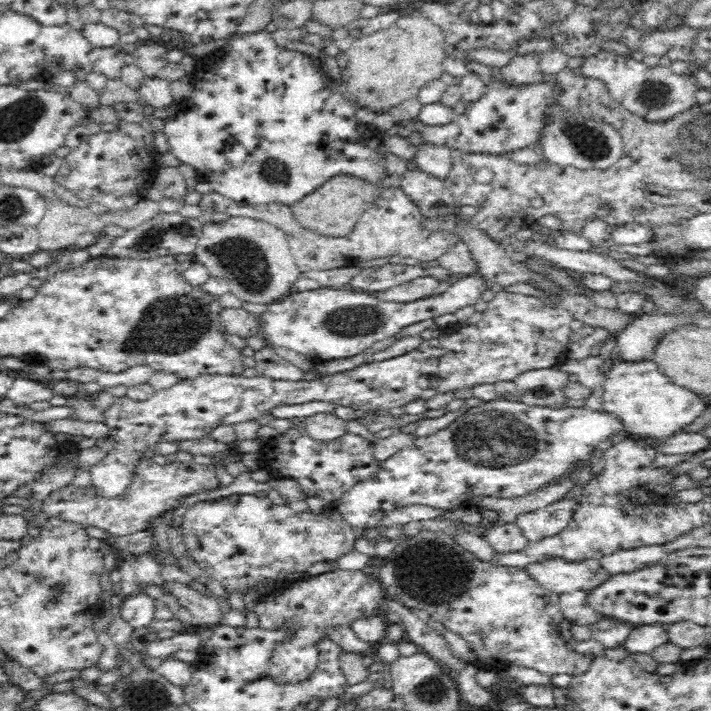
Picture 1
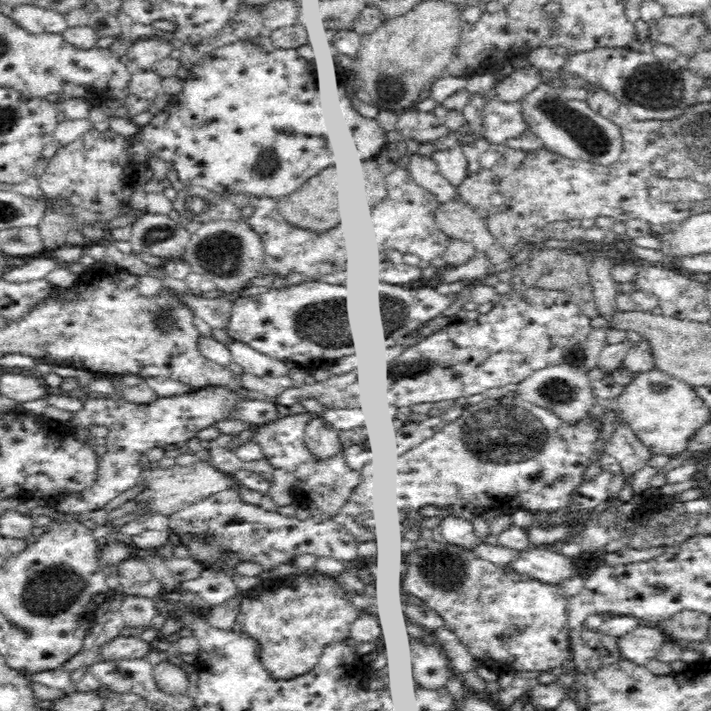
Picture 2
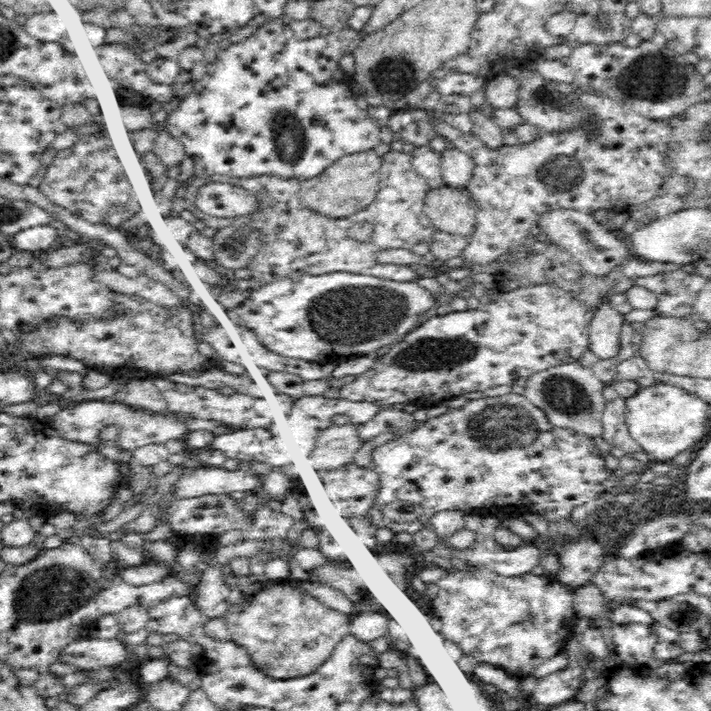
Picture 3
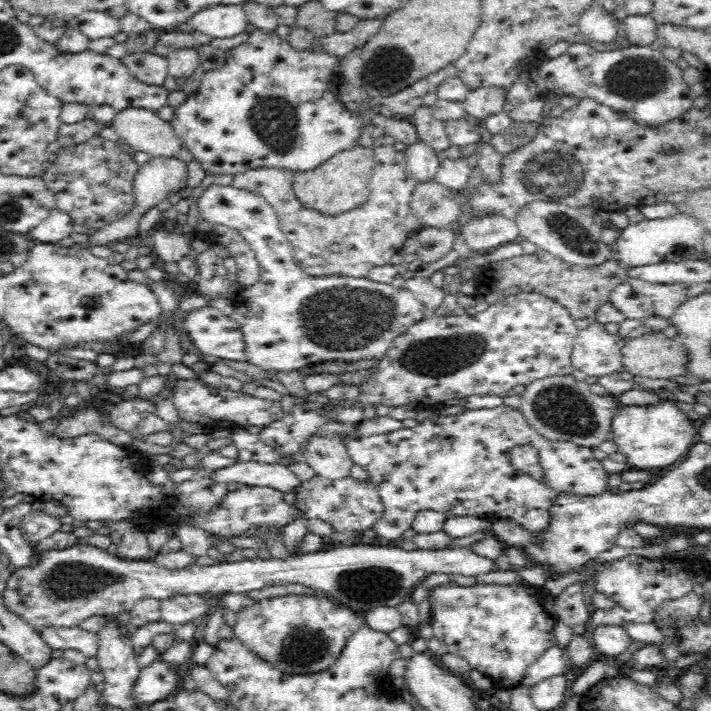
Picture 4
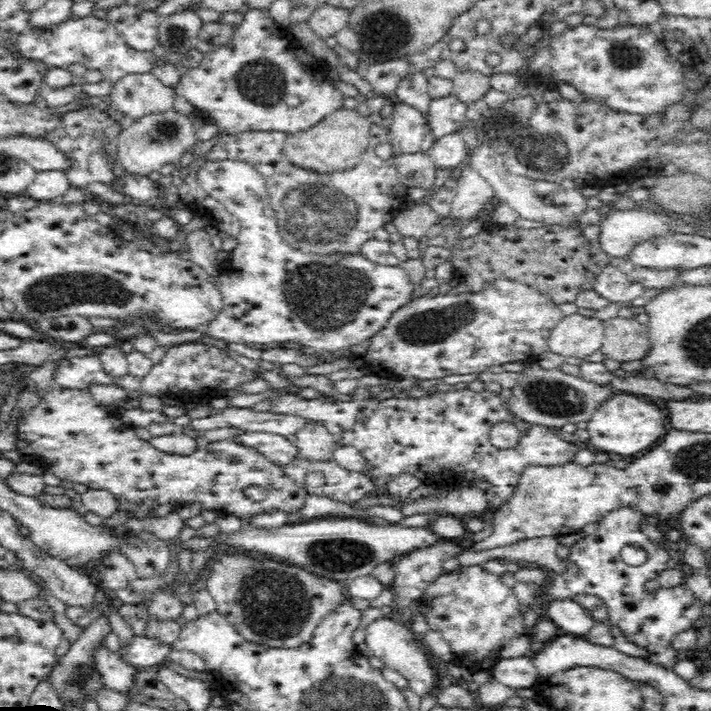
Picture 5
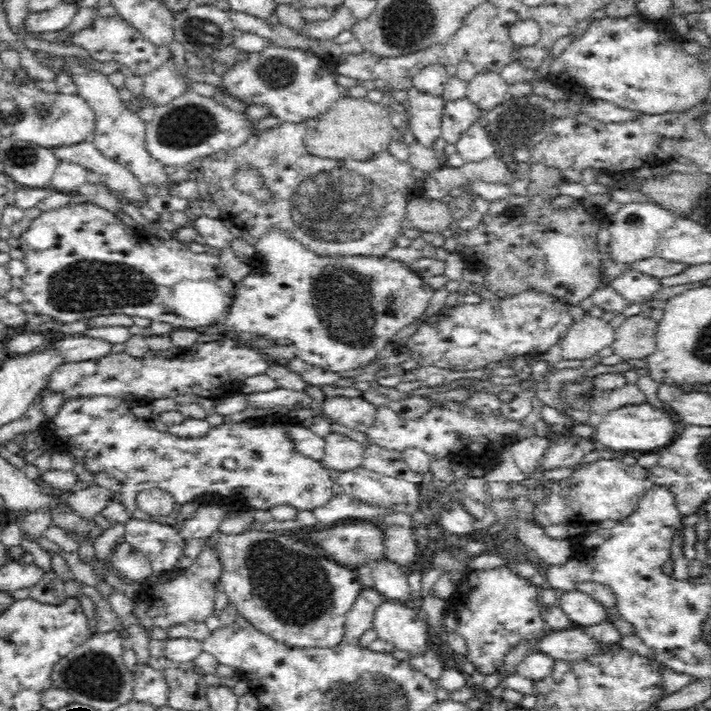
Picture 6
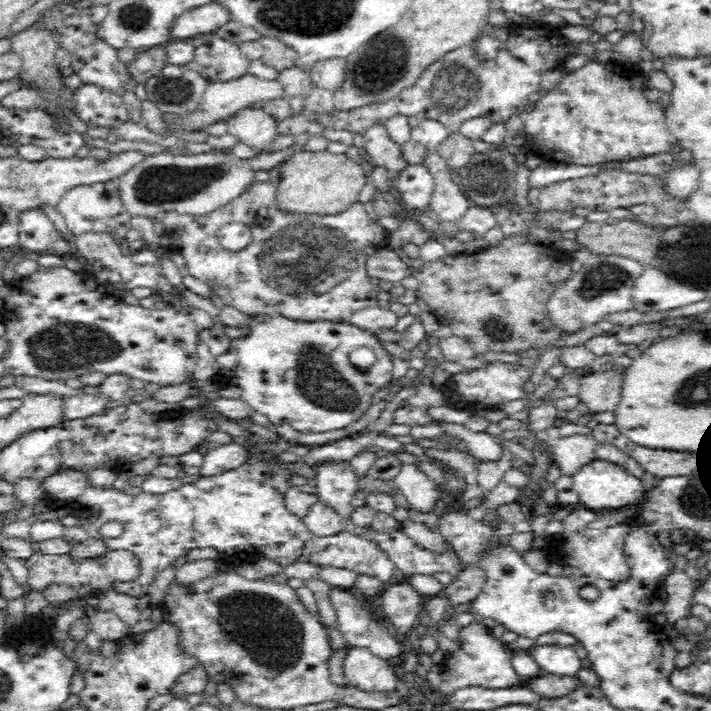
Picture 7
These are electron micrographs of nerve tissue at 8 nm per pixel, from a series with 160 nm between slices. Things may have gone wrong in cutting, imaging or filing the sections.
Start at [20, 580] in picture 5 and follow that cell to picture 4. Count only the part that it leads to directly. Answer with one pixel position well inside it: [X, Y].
[88, 644]

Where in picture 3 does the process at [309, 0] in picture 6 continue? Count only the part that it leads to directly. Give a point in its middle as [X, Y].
[333, 13]

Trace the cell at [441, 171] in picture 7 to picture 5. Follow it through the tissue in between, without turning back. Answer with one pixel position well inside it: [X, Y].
[447, 153]

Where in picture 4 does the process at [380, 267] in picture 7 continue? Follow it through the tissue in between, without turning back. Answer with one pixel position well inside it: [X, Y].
[434, 243]

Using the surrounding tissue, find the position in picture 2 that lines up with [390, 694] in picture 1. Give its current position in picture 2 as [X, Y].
[380, 696]

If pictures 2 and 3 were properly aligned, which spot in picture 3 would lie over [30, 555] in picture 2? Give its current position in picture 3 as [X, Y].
[23, 562]

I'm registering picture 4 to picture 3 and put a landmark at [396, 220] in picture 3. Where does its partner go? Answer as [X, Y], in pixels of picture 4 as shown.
[389, 224]

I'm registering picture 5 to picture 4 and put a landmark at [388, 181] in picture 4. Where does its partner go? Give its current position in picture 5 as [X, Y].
[378, 155]

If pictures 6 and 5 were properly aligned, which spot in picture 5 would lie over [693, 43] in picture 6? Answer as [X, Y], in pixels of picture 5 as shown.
[674, 48]

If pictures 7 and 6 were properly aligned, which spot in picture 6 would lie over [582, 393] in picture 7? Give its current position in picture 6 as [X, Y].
[610, 341]

